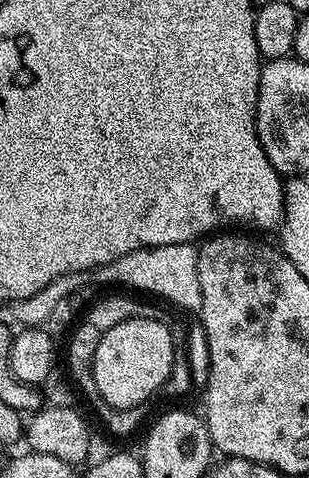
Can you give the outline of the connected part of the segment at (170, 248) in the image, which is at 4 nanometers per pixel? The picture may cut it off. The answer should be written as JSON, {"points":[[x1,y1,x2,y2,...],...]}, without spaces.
{"points":[[184,242,183,244,167,244,166,246,146,246,143,250,136,250,119,260,106,266,98,266,92,271,91,278,97,282,122,282,125,286,134,286,137,290,146,290,149,294,158,294,177,306,193,312,201,309,201,285,197,271,196,245]]}

